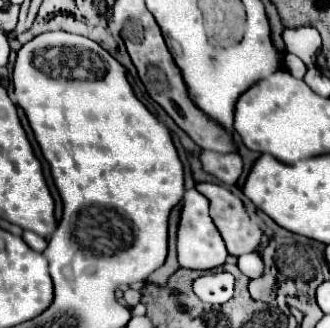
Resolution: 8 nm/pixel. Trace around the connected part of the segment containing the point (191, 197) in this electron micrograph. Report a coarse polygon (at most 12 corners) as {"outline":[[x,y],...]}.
{"outline":[[200,191],[184,193],[178,261],[214,269],[228,251]]}

